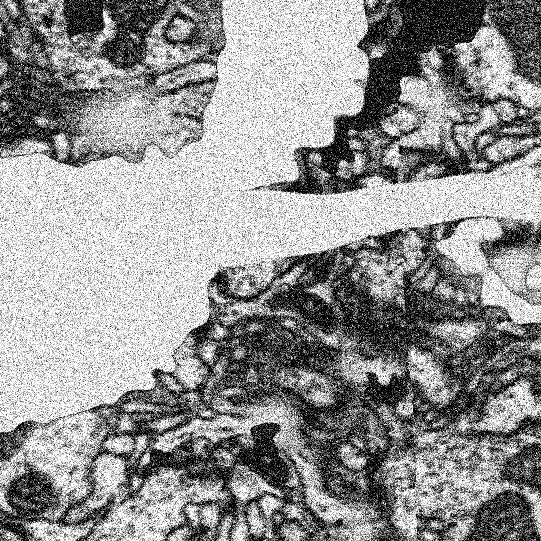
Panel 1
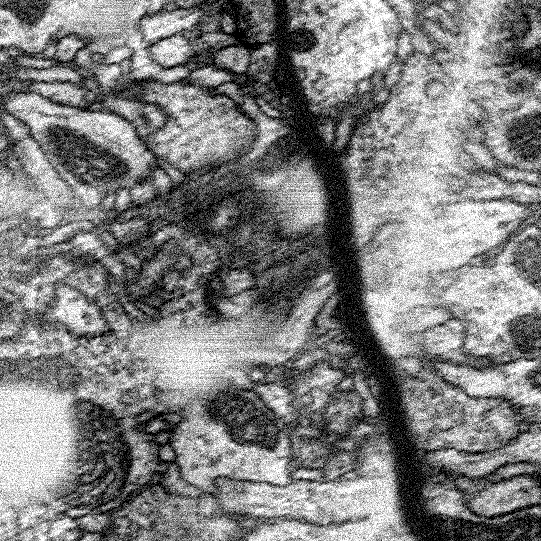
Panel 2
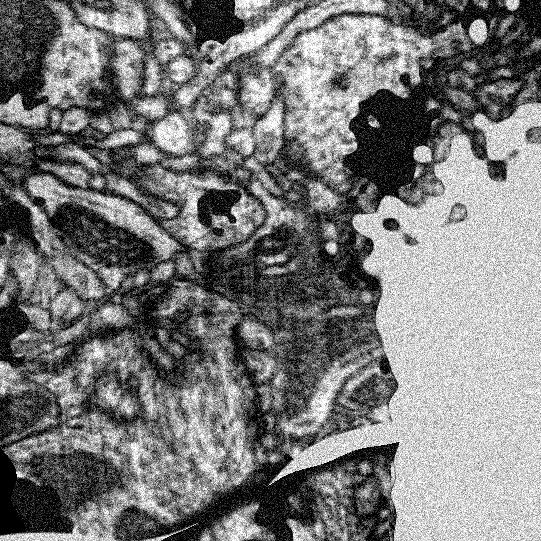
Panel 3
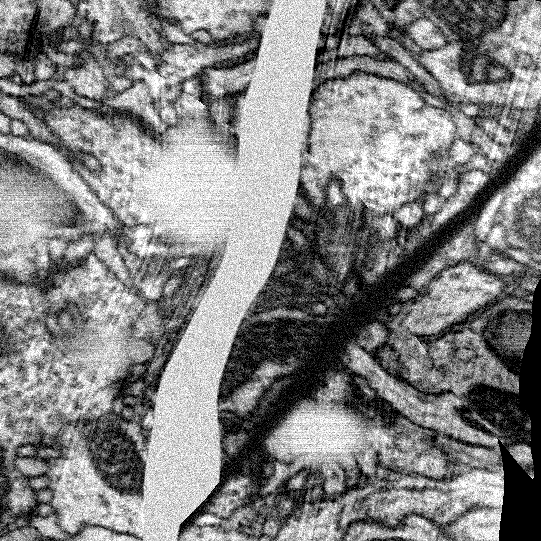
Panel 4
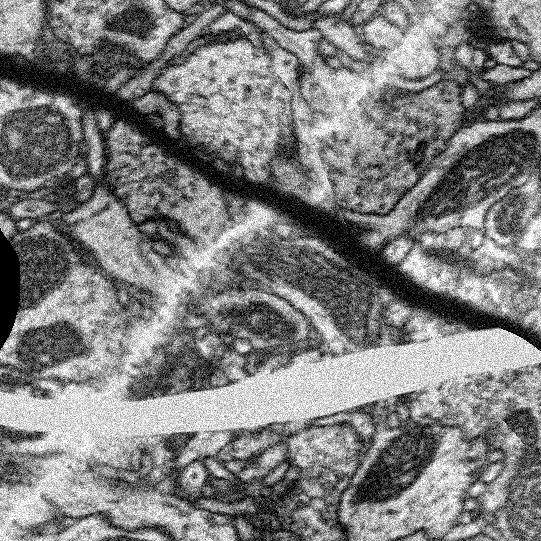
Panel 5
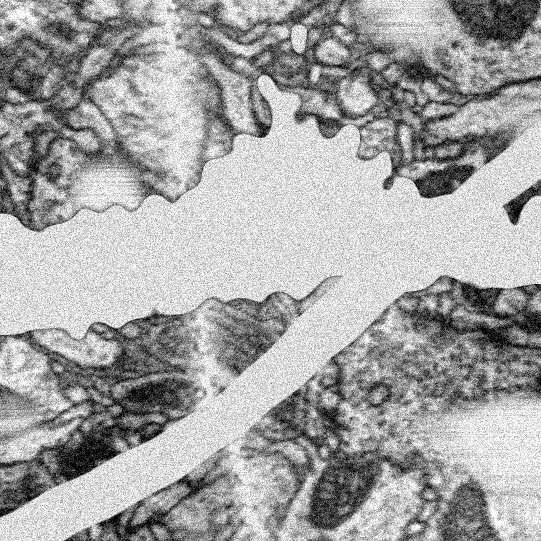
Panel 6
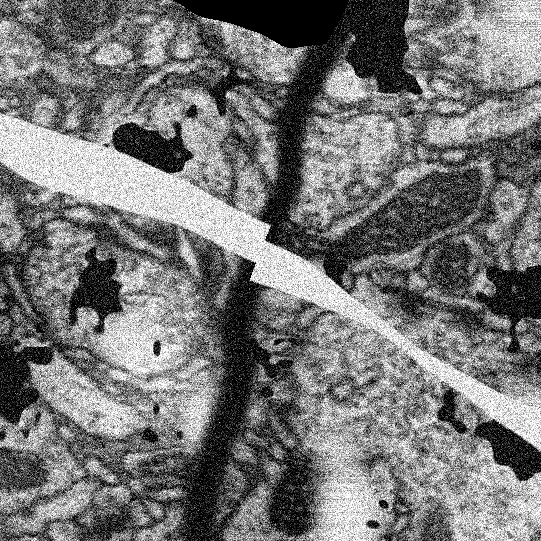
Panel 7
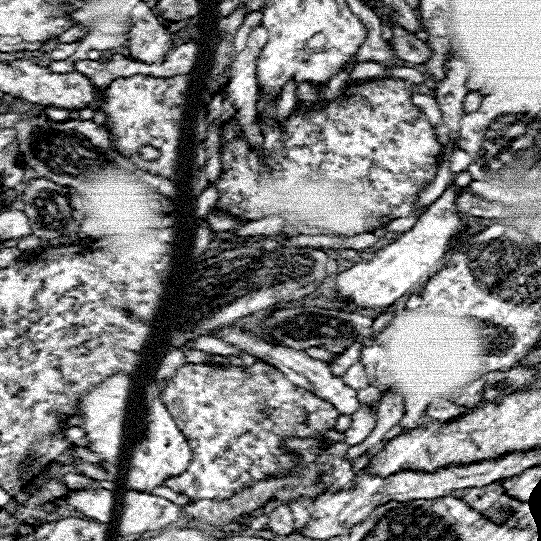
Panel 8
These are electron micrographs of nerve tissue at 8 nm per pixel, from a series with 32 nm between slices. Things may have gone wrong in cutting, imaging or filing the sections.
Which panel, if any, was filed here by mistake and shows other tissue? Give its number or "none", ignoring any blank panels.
none

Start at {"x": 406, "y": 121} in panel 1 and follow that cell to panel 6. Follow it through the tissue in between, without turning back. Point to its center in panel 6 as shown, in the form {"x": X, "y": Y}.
{"x": 355, "y": 94}

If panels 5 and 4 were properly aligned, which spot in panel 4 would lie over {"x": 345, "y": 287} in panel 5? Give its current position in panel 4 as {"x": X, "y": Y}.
{"x": 241, "y": 343}

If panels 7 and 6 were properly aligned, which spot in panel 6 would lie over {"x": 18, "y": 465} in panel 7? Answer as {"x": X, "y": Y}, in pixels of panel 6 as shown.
{"x": 13, "y": 399}

